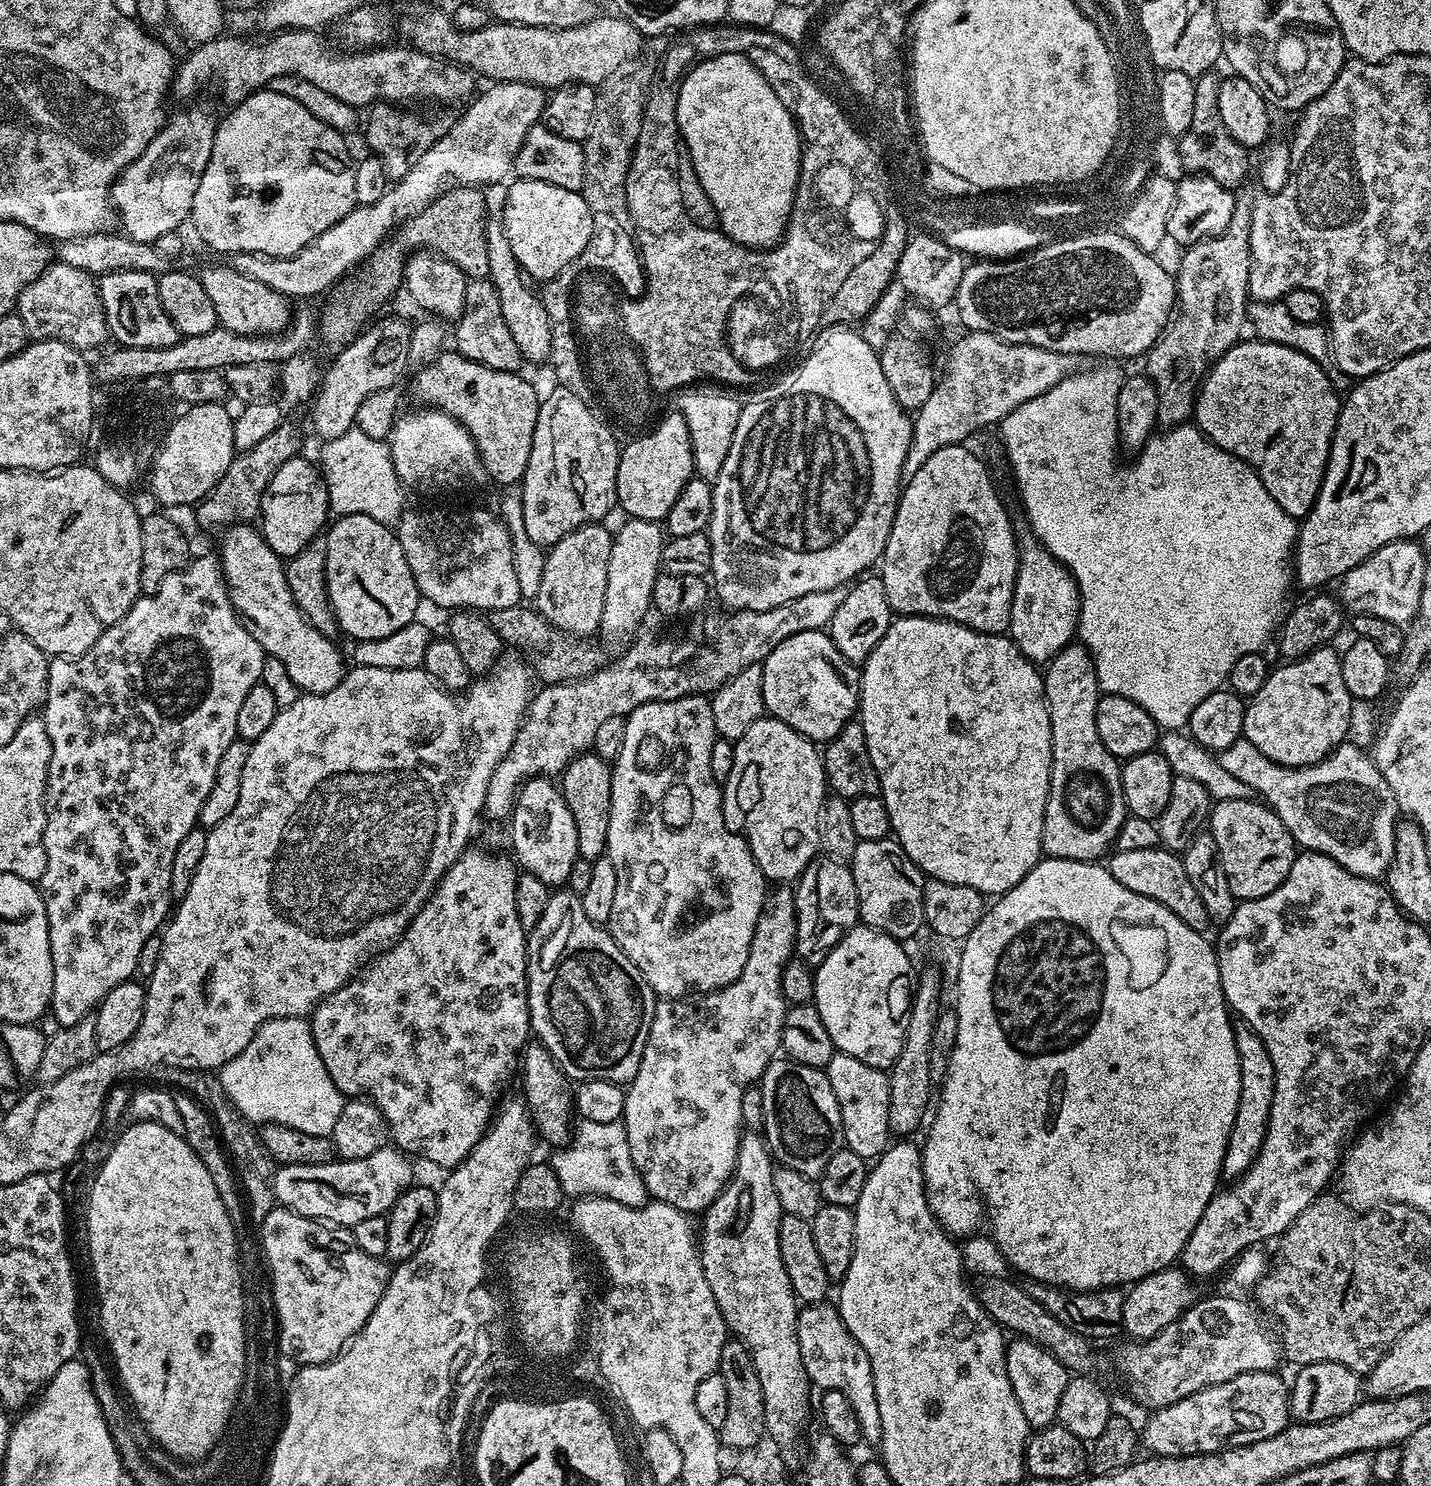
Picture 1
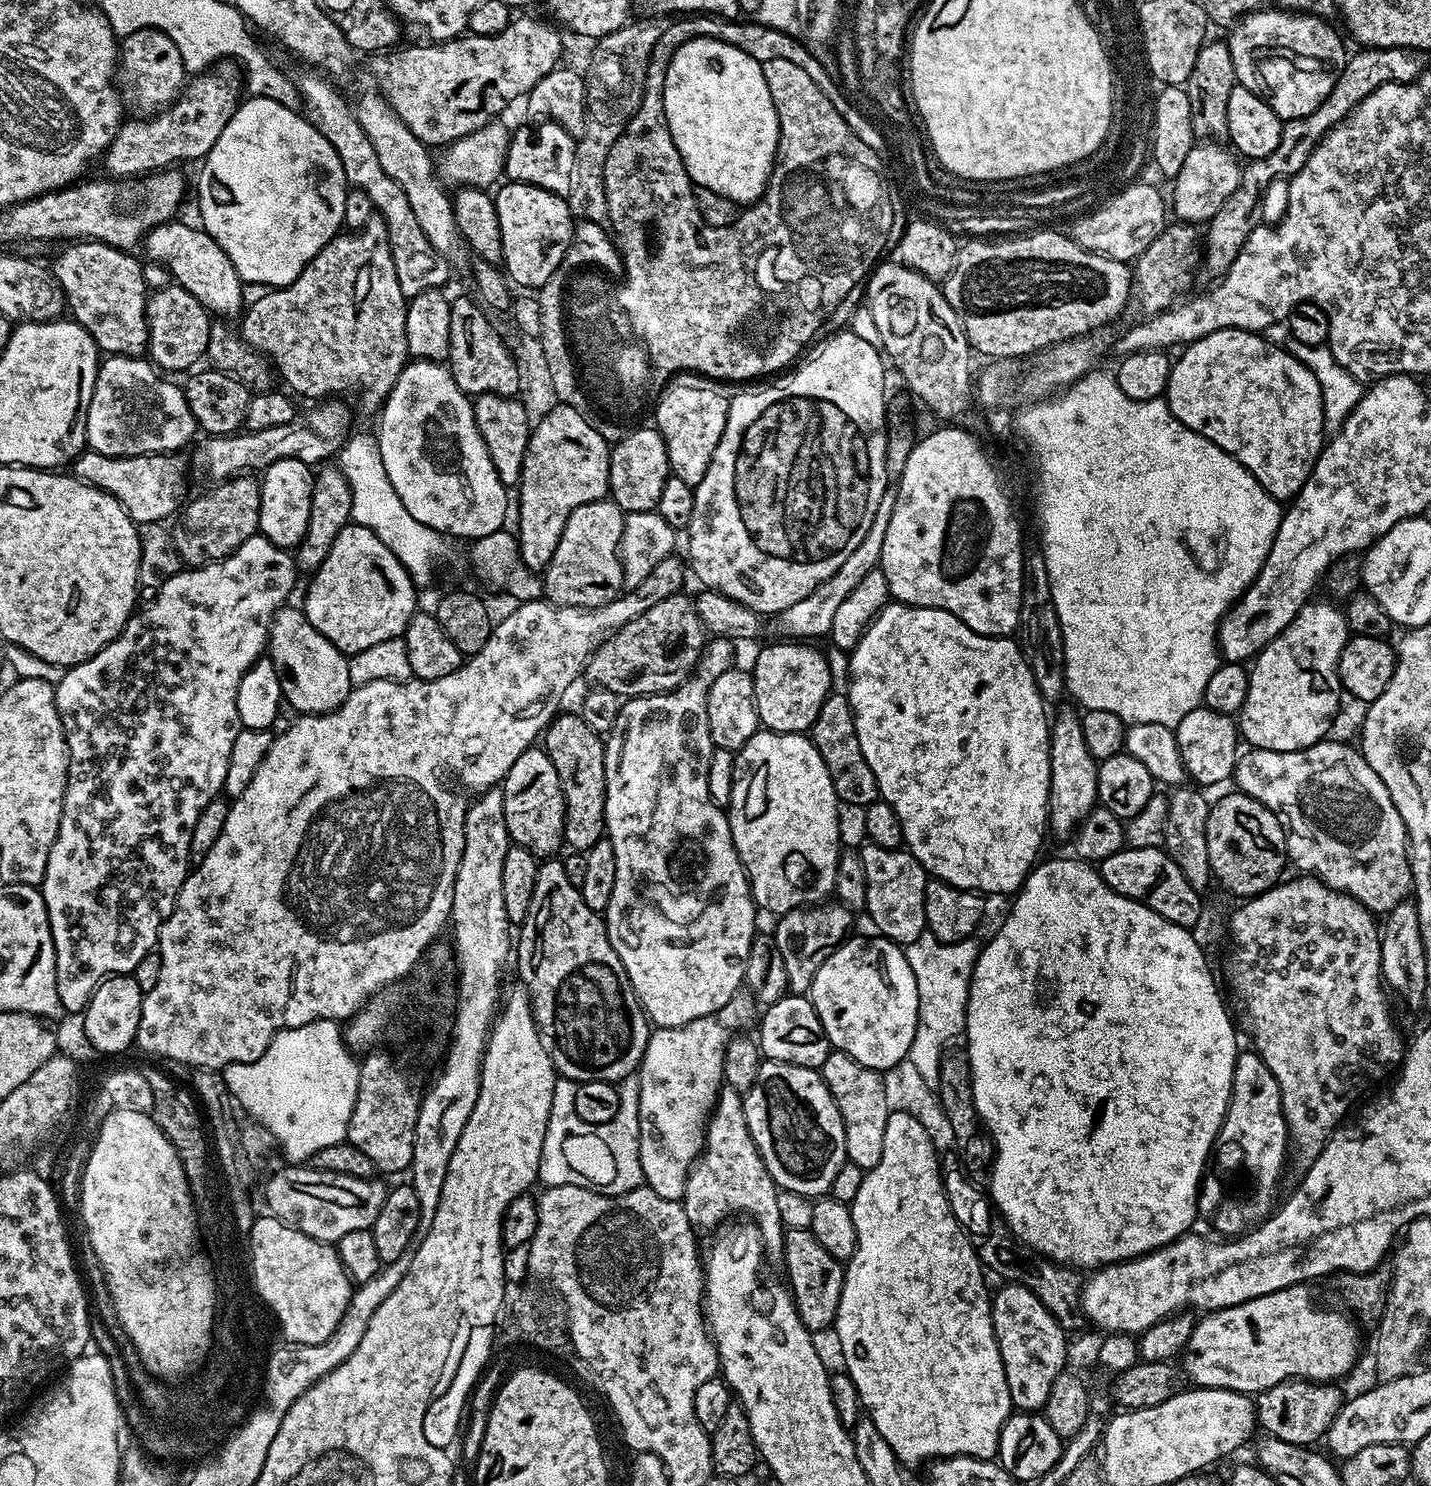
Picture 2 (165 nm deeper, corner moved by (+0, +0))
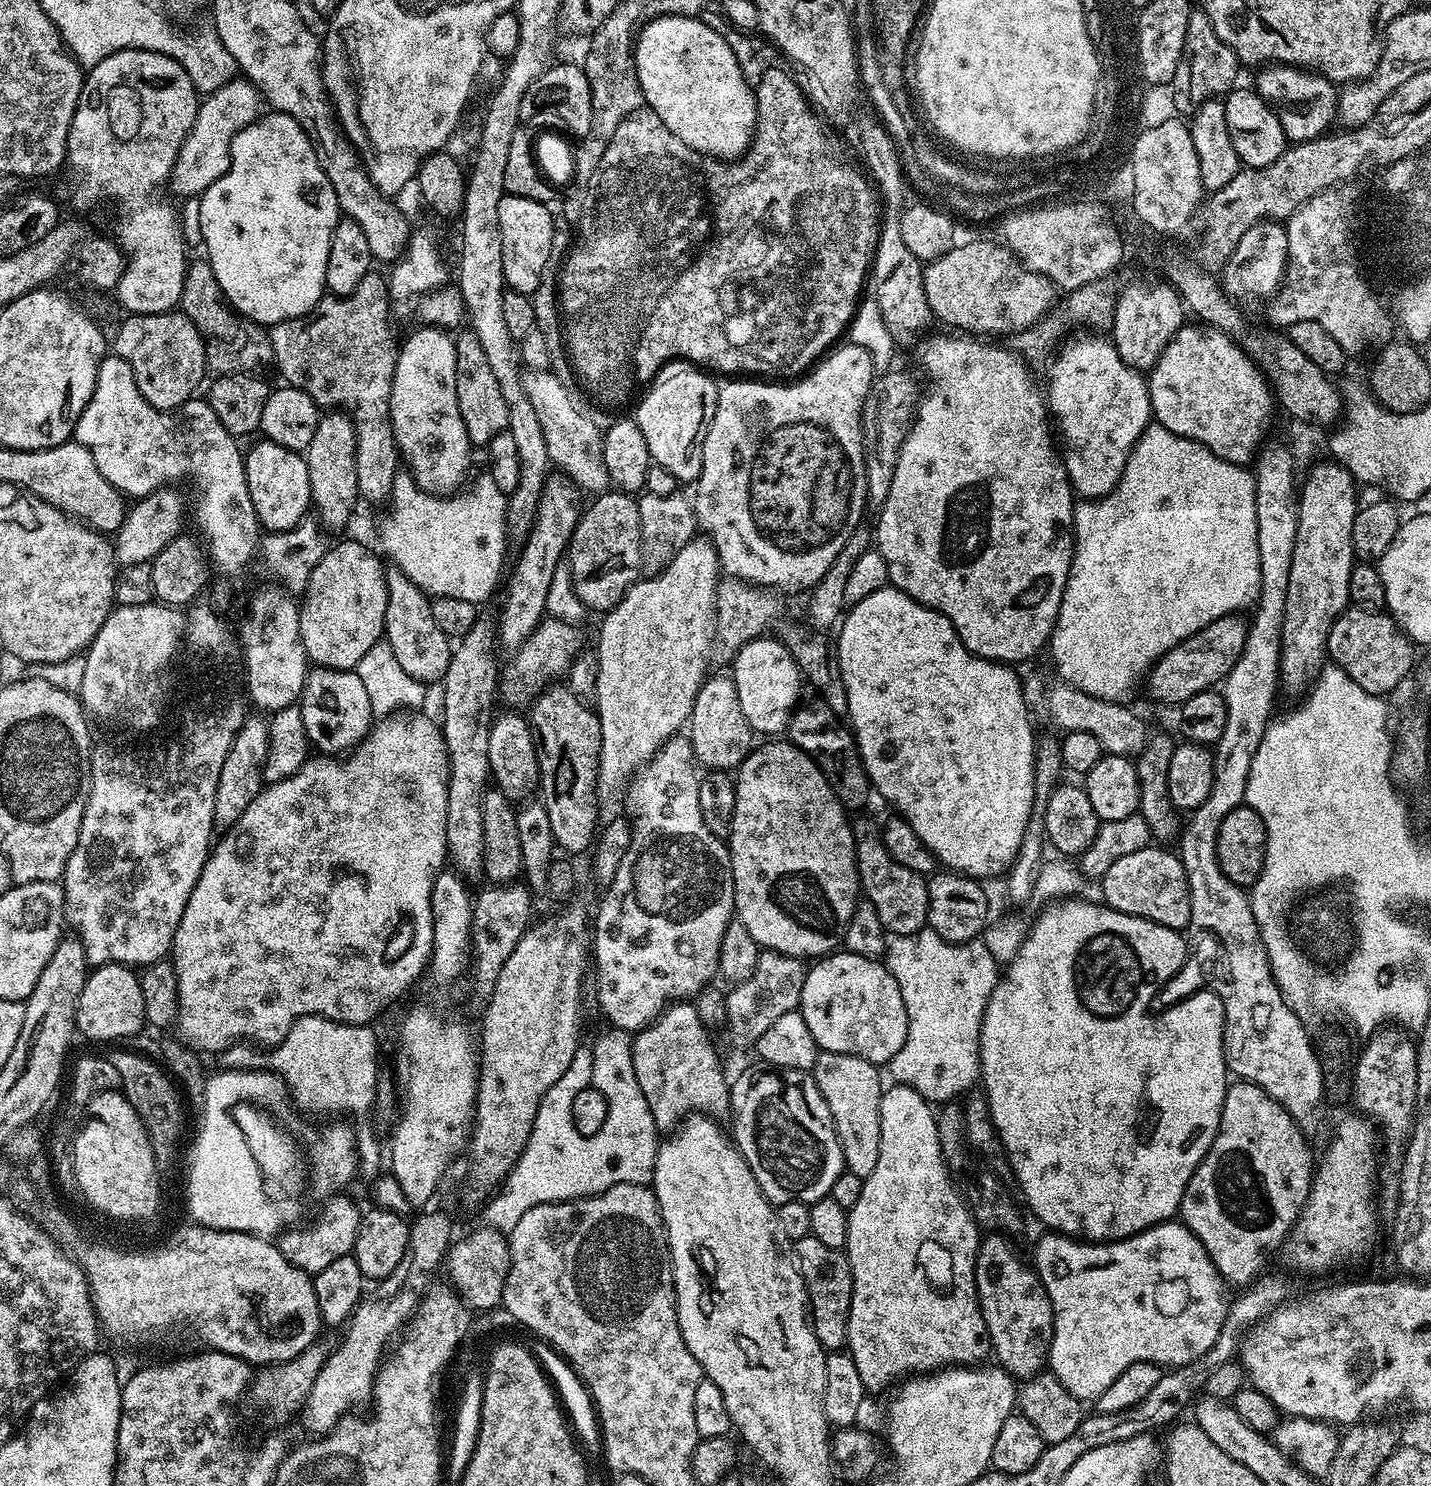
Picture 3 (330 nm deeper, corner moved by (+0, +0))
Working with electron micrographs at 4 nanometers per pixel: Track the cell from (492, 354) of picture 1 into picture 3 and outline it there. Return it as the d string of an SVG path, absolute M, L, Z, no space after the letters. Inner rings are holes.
M465 330L461 336L455 337L455 342L458 410L462 410L462 422L466 422L468 441L473 446L486 446L499 432L508 430L506 398L502 398L498 378L494 378L494 370L490 370L486 350L482 350L482 342L478 342L475 332Z

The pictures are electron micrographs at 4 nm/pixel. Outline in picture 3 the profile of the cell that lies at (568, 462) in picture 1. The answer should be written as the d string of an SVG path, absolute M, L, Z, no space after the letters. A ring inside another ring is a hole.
M552 474L544 483L542 496L538 502L538 514L534 518L528 536L519 545L520 557L516 560L516 569L508 580L508 601L504 604L504 617L498 620L498 636L511 646L518 646L532 633L533 629L545 619L544 607L548 604L548 595L552 592L552 583L556 580L556 571L561 571L562 561L568 551L568 543L580 521L582 511L581 493L568 476Z

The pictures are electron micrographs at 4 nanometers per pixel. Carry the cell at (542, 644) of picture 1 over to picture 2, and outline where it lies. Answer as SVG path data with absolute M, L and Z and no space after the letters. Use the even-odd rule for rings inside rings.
M684 595L662 598L658 606L650 606L646 614L626 622L602 641L586 665L586 676L593 680L591 683L622 698L655 696L658 692L672 692L678 685L685 684L704 653L706 629L695 599Z

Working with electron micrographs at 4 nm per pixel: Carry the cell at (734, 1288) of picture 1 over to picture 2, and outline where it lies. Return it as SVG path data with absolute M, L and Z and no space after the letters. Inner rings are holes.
M727 1086L720 1089L704 1133L704 1151L688 1174L682 1203L686 1218L696 1230L719 1229L729 1218L747 1218L758 1226L767 1259L783 1261L786 1229L782 1214L778 1214L778 1189L758 1154L758 1146L754 1146L746 1126L744 1097L738 1090Z

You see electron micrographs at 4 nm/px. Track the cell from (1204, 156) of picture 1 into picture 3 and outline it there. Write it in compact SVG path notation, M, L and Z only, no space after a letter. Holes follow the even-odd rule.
M1192 10L1186 27L1183 56L1170 85L1173 96L1178 98L1179 108L1188 114L1202 107L1207 100L1227 96L1237 87L1236 75L1240 71L1240 59L1236 57L1234 50L1230 50L1230 46L1226 46L1226 42L1222 42L1222 38L1218 38L1218 34L1214 34L1214 26L1207 14Z

